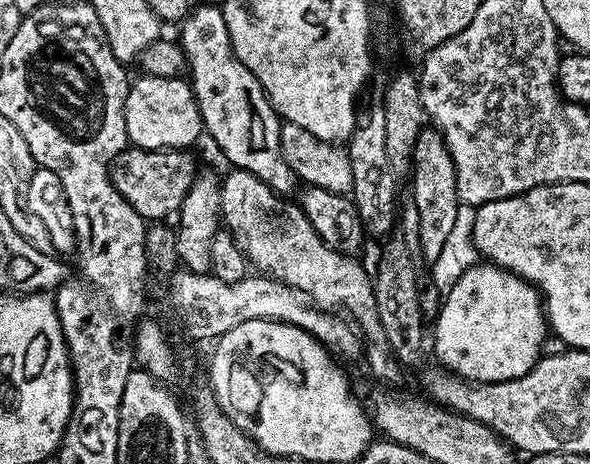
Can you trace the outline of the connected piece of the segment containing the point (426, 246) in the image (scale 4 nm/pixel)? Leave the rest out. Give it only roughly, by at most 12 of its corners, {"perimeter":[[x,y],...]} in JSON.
{"perimeter":[[423,128],[411,161],[422,259],[432,265],[455,226],[455,164]]}

